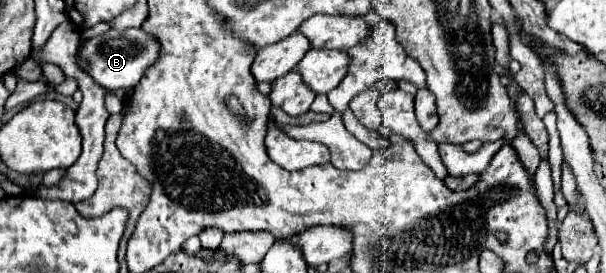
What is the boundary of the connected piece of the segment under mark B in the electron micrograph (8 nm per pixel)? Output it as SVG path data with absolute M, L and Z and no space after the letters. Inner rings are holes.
M128 28L124 32L110 30L102 36L94 36L86 40L86 44L82 46L82 54L86 54L86 60L90 62L88 74L108 92L116 88L136 86L144 76L144 72L160 58L160 52L162 52L162 44L142 28Z

